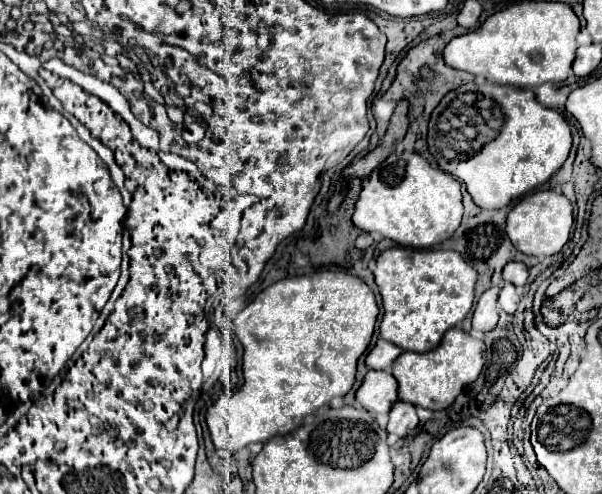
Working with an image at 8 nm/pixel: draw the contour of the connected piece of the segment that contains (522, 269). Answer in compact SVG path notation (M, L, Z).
M509 261L503 269L503 279L507 283L513 283L515 287L523 287L525 281L529 277L529 269L525 263L519 263L519 261Z

